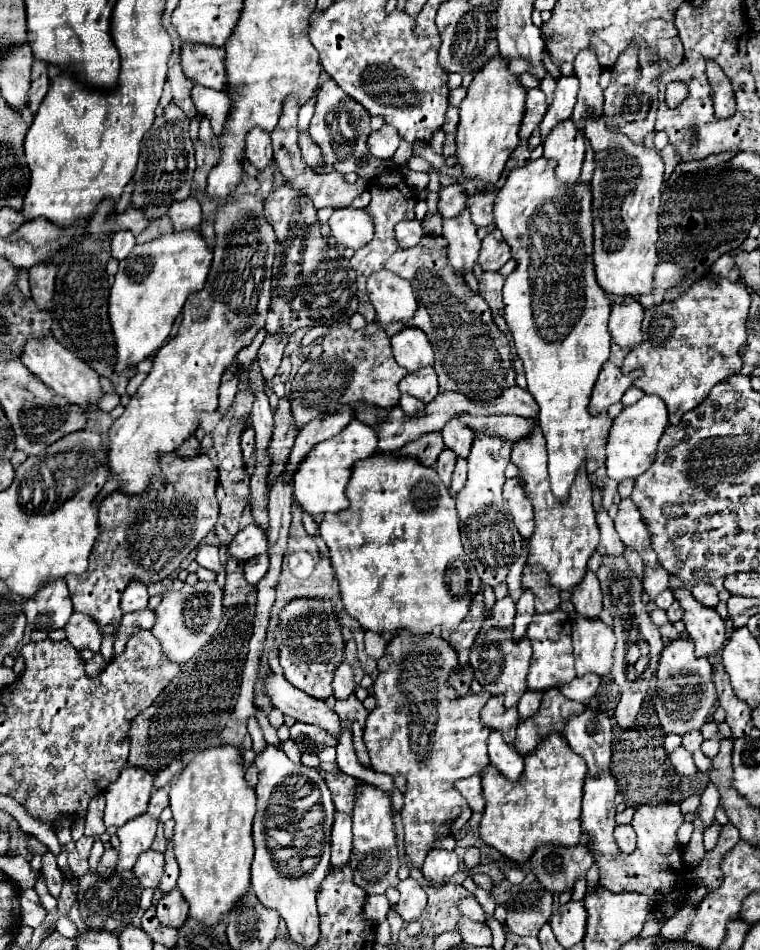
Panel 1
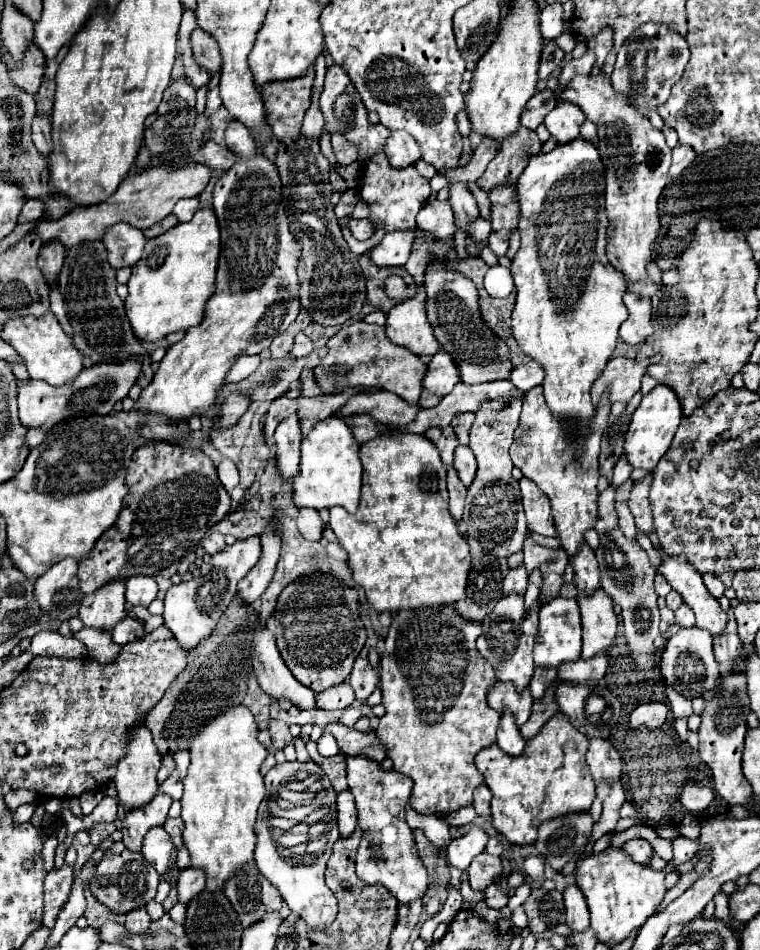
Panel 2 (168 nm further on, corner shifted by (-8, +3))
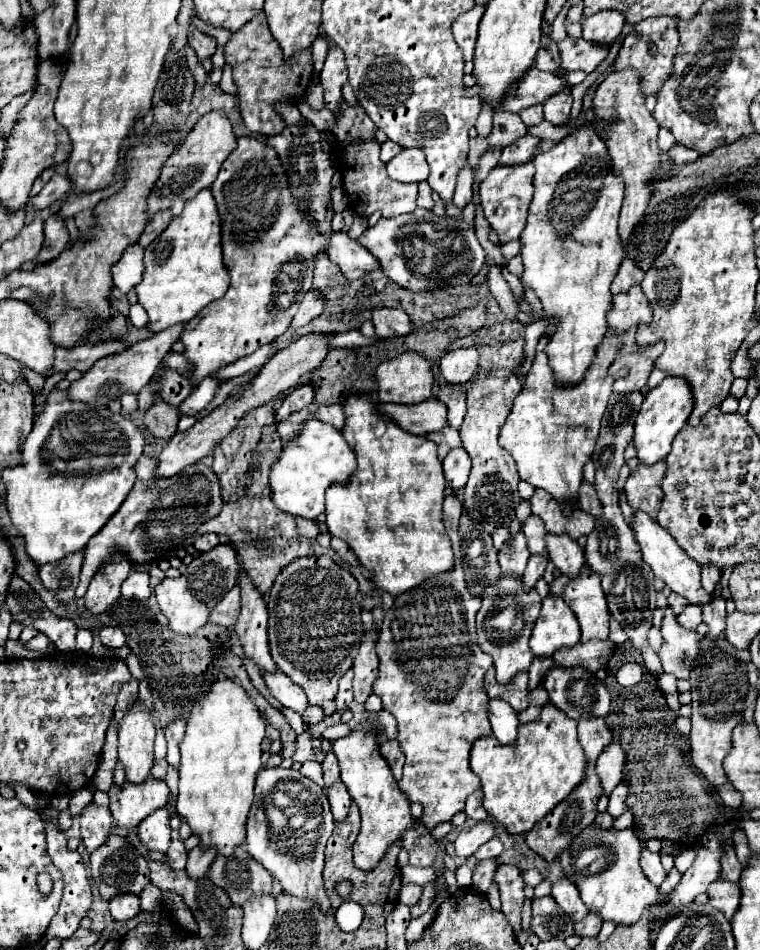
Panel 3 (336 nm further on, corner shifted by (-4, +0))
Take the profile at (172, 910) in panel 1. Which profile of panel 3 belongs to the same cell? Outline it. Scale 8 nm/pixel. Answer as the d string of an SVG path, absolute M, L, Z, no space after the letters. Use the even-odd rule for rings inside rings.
M195 846L187 858L187 866L185 866L187 878L193 878L193 880L203 878L207 874L207 870L211 868L213 860L215 860L213 850L201 850L201 846Z

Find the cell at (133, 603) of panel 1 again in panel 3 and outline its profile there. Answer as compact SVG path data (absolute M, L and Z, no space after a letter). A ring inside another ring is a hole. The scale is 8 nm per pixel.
M133 572L121 586L121 596L129 598L129 600L147 600L151 596L151 588L149 588L149 574L145 572Z

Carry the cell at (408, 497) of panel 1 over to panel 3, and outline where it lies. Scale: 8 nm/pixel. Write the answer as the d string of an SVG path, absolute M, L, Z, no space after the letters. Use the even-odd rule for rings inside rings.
M351 396L345 402L345 416L347 420L341 434L357 456L357 472L347 484L333 484L325 494L329 534L345 540L361 566L371 572L373 586L391 596L413 590L413 586L419 586L437 574L449 574L449 570L453 570L453 550L441 520L445 476L441 462L437 460L437 446L425 436L401 430L389 418L379 418L375 402L369 396Z

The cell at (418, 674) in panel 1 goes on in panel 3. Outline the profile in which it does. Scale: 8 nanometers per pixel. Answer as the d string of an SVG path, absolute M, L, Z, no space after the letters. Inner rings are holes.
M447 490L443 502L443 524L453 542L453 572L435 576L415 590L397 596L395 604L385 614L379 640L375 644L379 656L379 676L373 684L373 692L383 700L383 708L395 716L397 740L401 744L401 750L405 752L405 766L399 788L409 796L411 802L423 804L421 822L427 828L433 828L439 822L449 822L453 814L465 808L467 796L479 788L479 778L469 768L469 750L475 740L493 734L487 712L489 696L483 690L483 676L493 666L493 660L485 652L481 652L477 644L475 614L481 608L481 600L469 594L461 566L461 538L457 534L461 508L461 498Z

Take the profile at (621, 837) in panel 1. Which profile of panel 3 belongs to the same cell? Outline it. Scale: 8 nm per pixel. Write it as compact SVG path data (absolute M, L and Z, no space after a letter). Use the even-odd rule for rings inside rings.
M643 846L643 850L641 850L641 868L643 868L645 876L647 876L655 886L659 886L659 884L665 880L665 876L667 876L665 870L663 870L663 866L661 866L659 854L647 850L647 846Z

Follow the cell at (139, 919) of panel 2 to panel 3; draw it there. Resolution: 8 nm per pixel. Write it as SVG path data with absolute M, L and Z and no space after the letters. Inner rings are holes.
M125 894L125 896L117 896L109 902L109 912L113 916L113 920L117 922L127 922L131 918L135 918L141 912L141 902L139 896L135 894Z

